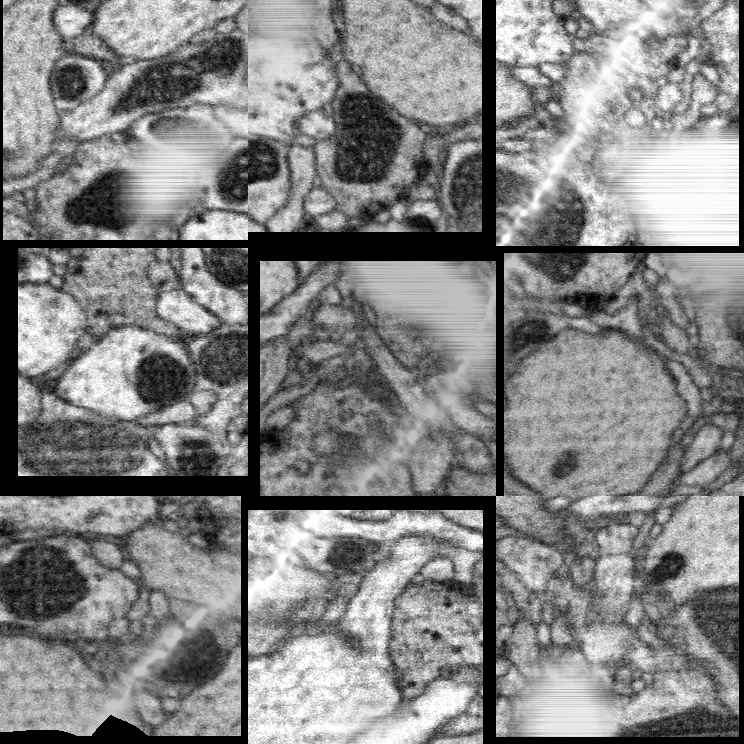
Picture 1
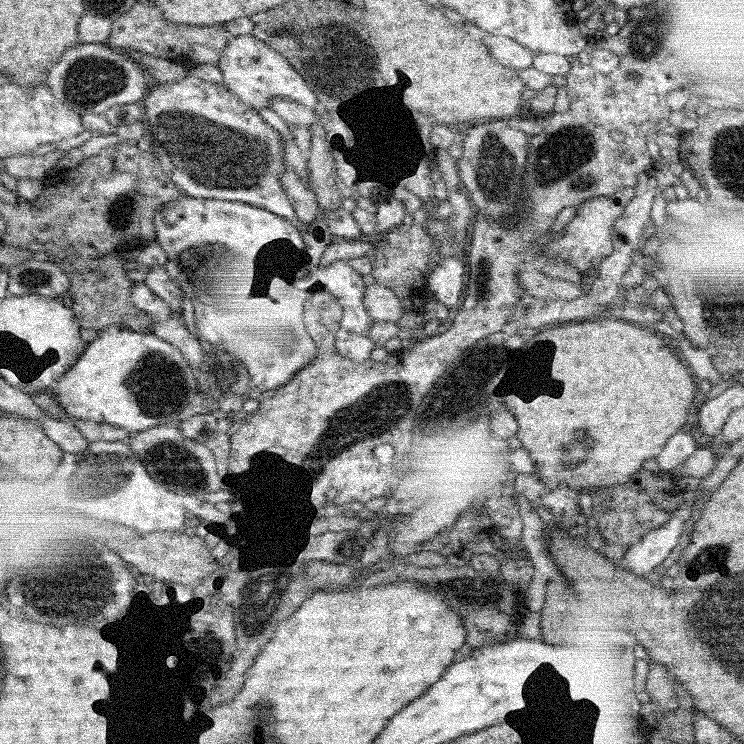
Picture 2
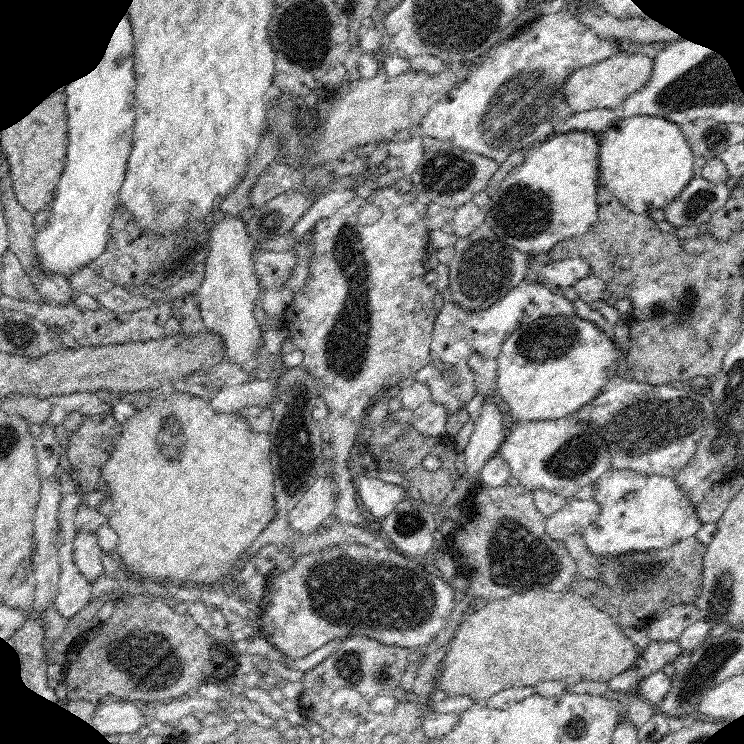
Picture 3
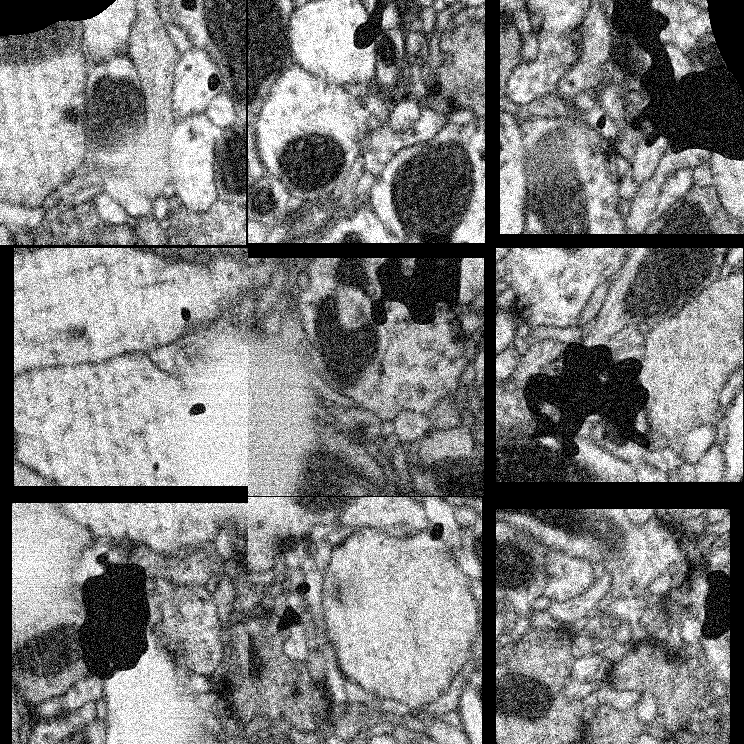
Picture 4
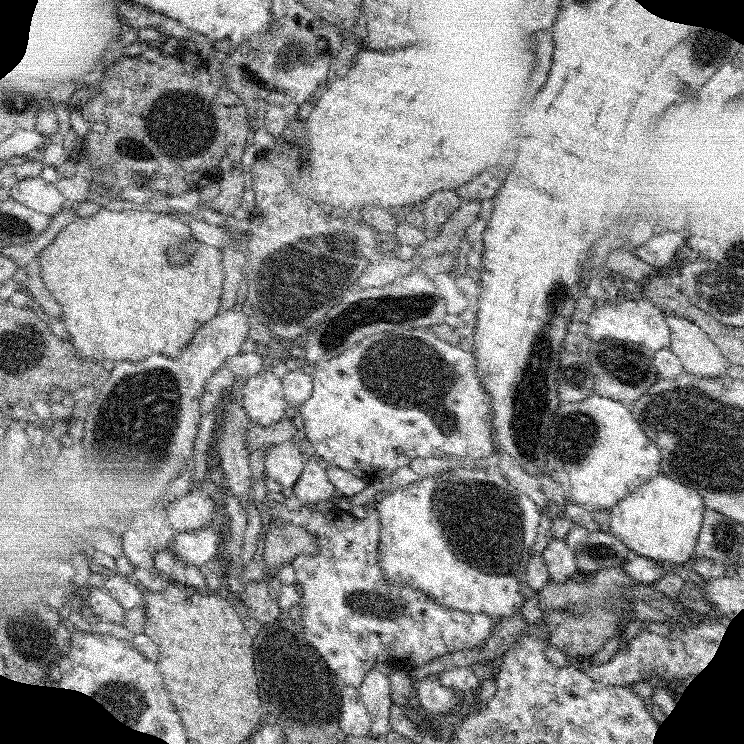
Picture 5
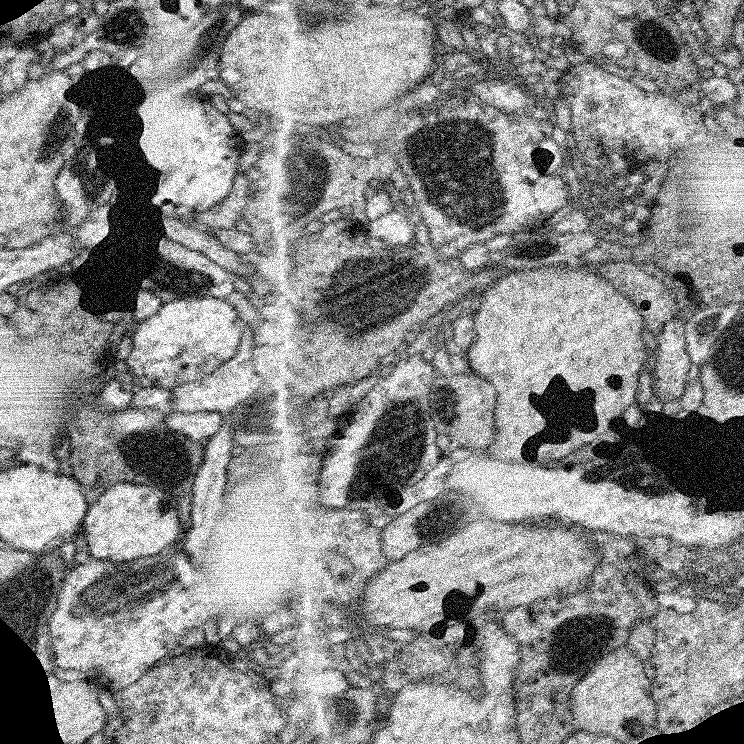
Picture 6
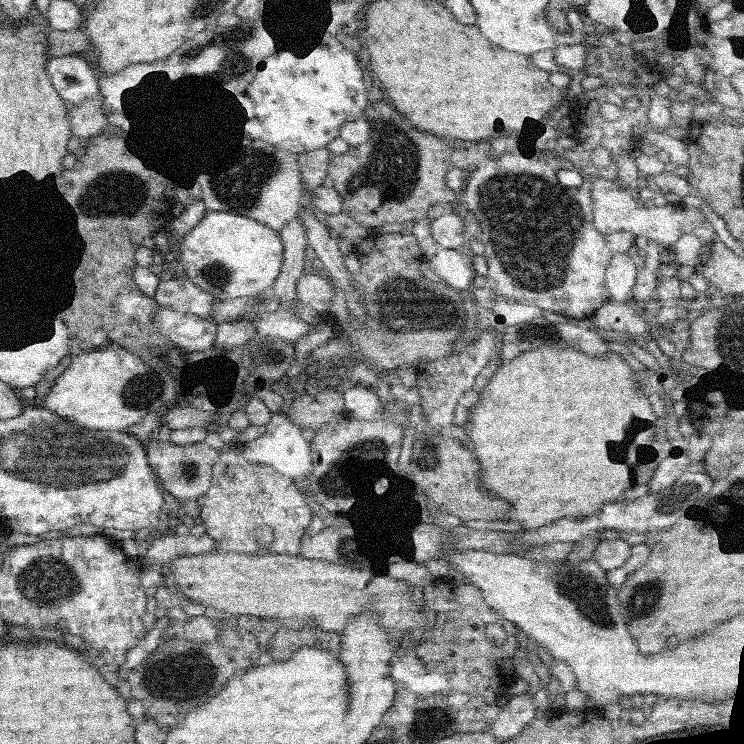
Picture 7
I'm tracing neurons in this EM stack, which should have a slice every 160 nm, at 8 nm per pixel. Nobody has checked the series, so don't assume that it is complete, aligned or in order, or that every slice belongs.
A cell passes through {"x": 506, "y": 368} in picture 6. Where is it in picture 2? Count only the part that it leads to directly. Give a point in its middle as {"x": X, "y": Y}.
{"x": 620, "y": 390}

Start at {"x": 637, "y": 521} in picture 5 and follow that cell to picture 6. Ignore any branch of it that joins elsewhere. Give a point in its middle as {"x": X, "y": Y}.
{"x": 33, "y": 510}

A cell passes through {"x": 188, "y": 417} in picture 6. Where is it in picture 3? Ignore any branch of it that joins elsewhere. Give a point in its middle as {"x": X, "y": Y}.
{"x": 568, "y": 271}

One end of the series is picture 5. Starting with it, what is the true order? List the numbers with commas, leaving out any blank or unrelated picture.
5, 4, 2, 3, 1, 7, 6

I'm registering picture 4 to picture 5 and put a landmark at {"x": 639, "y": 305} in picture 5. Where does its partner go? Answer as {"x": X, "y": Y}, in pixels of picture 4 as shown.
{"x": 172, "y": 176}

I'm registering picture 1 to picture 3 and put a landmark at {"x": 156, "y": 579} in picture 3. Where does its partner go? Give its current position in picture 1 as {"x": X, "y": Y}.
{"x": 686, "y": 361}

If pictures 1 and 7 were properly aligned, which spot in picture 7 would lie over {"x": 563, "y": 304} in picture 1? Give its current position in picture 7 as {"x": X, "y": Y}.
{"x": 548, "y": 309}

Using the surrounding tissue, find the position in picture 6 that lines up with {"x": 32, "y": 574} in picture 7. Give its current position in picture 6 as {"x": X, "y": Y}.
{"x": 152, "y": 711}

